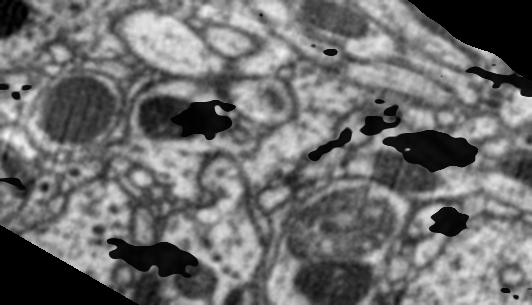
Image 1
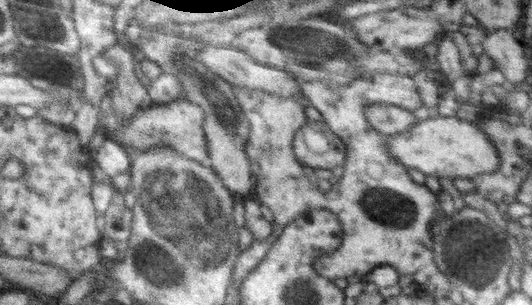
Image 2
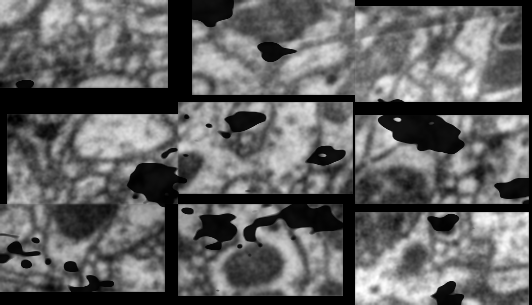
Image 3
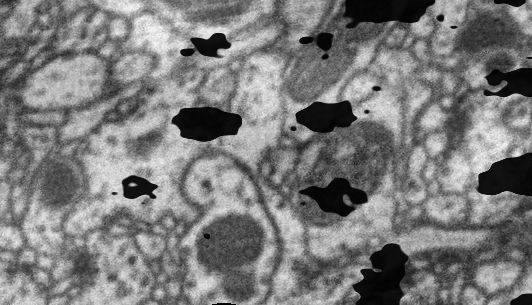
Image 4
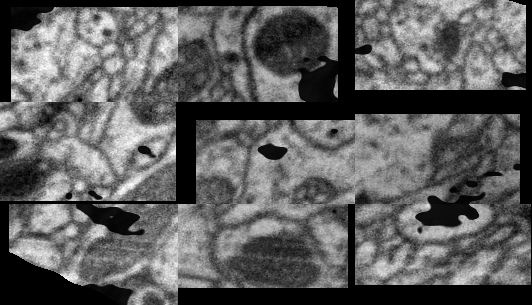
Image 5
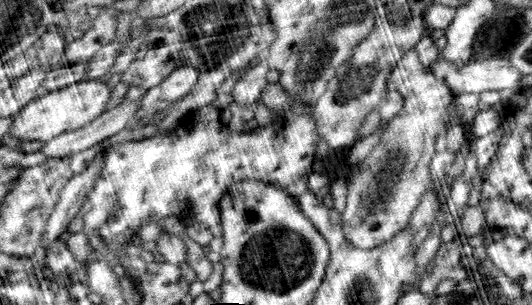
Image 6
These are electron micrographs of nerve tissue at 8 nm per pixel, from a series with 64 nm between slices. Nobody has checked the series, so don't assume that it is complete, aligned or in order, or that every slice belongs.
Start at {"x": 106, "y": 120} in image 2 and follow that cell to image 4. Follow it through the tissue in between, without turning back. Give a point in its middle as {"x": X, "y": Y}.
{"x": 364, "y": 85}

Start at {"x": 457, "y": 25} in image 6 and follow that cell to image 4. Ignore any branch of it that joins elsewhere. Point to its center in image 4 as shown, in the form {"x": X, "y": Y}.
{"x": 449, "y": 9}

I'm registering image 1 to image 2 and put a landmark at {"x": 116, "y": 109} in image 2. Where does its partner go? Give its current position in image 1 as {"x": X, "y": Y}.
{"x": 456, "y": 172}

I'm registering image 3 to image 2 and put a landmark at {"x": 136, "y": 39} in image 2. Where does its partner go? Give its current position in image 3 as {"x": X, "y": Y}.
{"x": 433, "y": 36}

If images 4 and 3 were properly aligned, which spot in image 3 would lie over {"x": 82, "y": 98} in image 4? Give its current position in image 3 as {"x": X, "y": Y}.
{"x": 123, "y": 147}

